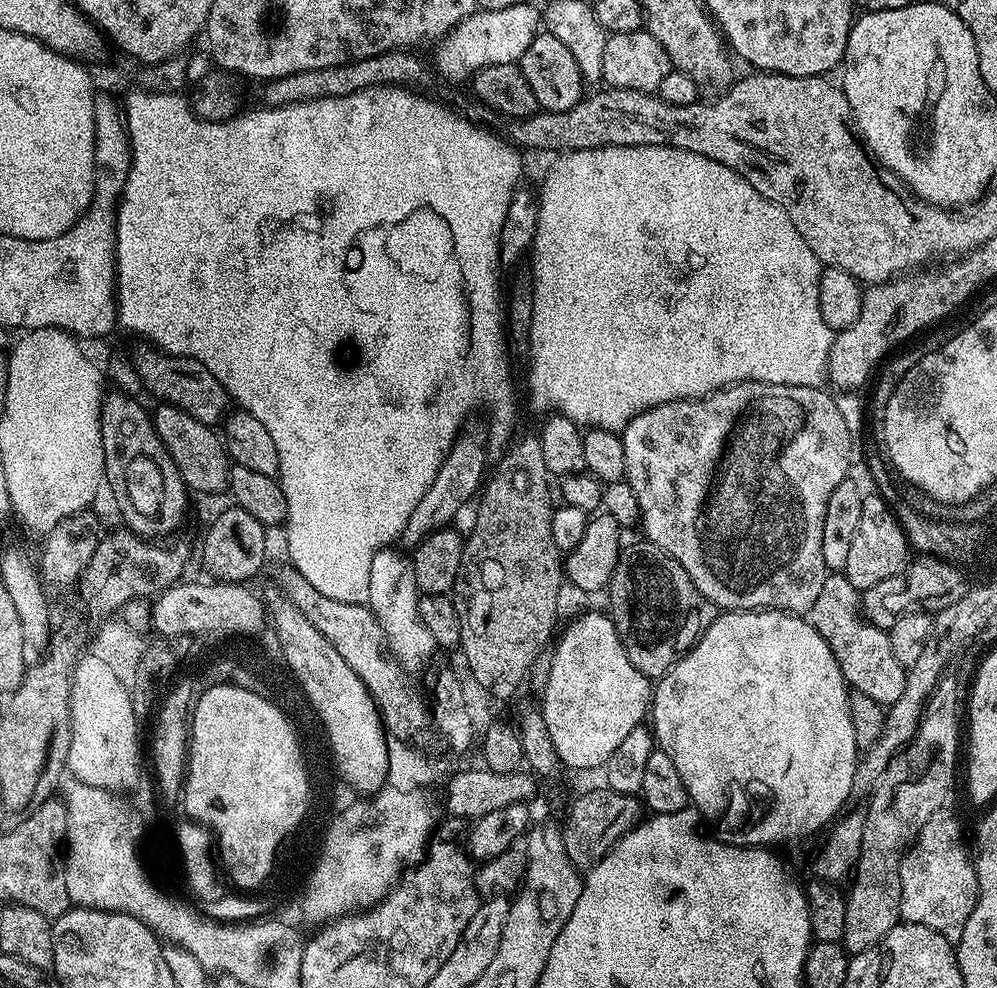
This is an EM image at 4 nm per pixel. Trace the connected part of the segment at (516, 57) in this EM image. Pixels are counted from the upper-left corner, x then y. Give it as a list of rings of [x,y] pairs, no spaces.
[[[517,2],[514,6],[493,12],[477,10],[435,45],[435,71],[439,79],[441,76],[444,80],[468,82],[481,68],[489,68],[495,64],[516,64],[522,58],[522,54],[526,54],[526,46],[530,46],[530,42],[541,28],[541,13],[535,12],[524,2]]]

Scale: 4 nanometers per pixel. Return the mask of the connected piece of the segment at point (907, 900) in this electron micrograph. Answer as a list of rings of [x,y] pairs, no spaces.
[[[948,810],[934,813],[900,861],[901,921],[921,924],[955,942],[974,910],[977,894],[976,862],[969,845],[964,845],[959,822]]]

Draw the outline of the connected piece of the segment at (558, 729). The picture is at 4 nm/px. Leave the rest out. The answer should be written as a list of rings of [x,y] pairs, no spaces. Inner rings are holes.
[[[584,612],[577,620],[572,620],[559,633],[552,652],[552,665],[548,668],[548,681],[544,684],[544,721],[550,730],[550,742],[558,750],[561,765],[568,764],[572,770],[599,769],[605,765],[630,730],[642,724],[649,715],[650,701],[654,691],[649,677],[637,670],[634,662],[626,654],[611,615],[600,612]]]

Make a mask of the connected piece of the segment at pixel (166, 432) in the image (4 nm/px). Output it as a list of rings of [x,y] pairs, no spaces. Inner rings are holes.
[[[160,402],[155,406],[156,412],[154,408],[151,413],[152,425],[162,446],[168,451],[174,466],[184,479],[185,485],[193,493],[220,491],[223,493],[228,486],[230,457],[221,437],[219,435],[216,437],[212,433],[215,431],[209,425],[198,422],[198,418],[190,418],[190,414],[178,410],[173,404]]]

